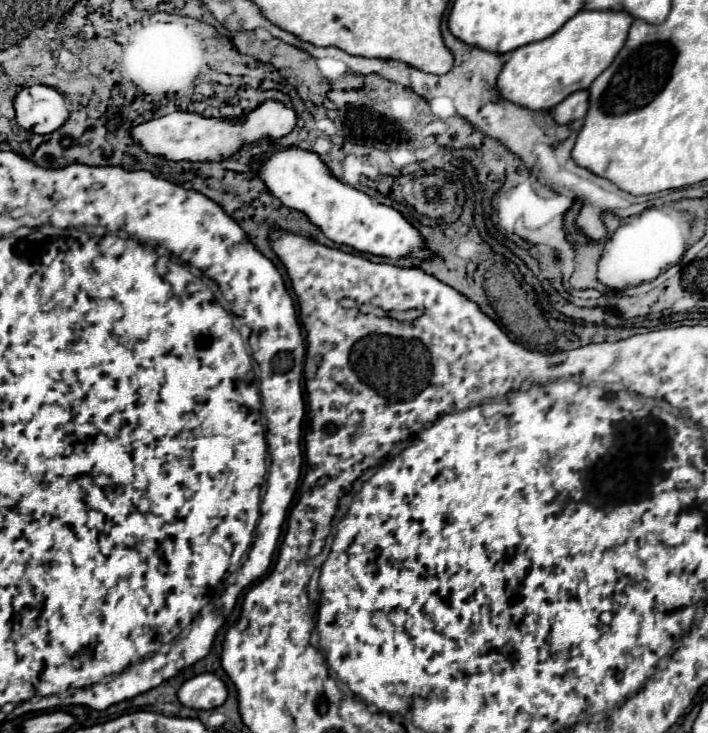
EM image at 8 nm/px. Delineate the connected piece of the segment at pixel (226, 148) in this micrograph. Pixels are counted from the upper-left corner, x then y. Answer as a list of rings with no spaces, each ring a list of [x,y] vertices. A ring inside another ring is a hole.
[[[267,99],[259,103],[253,111],[239,119],[213,119],[197,113],[175,111],[165,117],[155,117],[153,121],[145,121],[141,125],[133,125],[129,129],[129,137],[149,155],[165,157],[167,161],[223,161],[239,153],[245,145],[267,141],[275,143],[277,139],[289,135],[297,125],[297,113],[281,101]]]

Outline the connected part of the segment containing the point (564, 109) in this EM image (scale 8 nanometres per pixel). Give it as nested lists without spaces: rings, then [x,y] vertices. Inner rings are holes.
[[[575,91],[573,95],[569,95],[565,101],[561,101],[555,109],[553,109],[553,117],[557,123],[565,125],[577,119],[585,117],[585,111],[589,109],[589,91]]]

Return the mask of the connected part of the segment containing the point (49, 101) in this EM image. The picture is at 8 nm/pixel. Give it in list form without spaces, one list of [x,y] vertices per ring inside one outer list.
[[[45,85],[23,89],[15,97],[15,111],[17,123],[25,131],[33,131],[37,135],[49,135],[63,127],[69,119],[69,109],[63,105],[63,95]]]

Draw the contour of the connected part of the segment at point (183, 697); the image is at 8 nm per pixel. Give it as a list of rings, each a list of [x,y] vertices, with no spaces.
[[[201,673],[187,679],[179,691],[177,699],[181,705],[191,709],[215,709],[225,703],[227,687],[225,683],[213,673]]]

